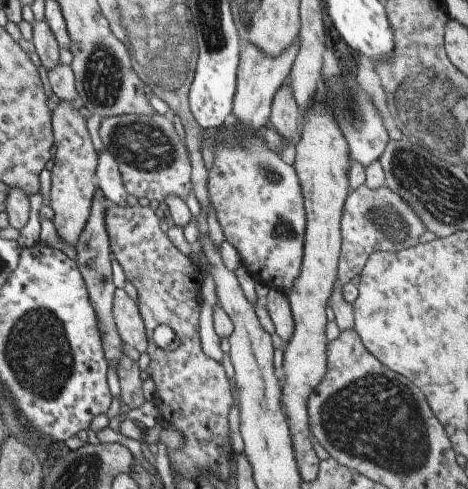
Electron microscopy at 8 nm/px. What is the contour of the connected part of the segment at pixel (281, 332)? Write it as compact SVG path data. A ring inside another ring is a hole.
M269 288L267 296L262 303L273 322L275 334L281 338L282 345L285 345L293 333L293 317L289 308L288 298L284 292Z

